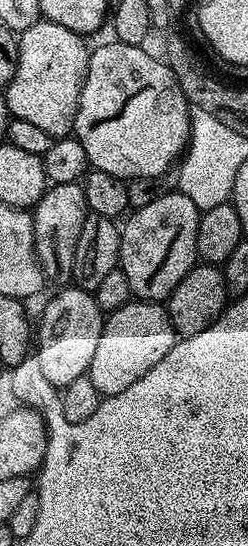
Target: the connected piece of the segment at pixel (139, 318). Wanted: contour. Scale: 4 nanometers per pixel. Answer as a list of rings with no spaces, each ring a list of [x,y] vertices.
[[[129,300],[114,315],[107,317],[102,324],[100,344],[96,344],[96,353],[92,356],[92,364],[88,376],[92,384],[96,384],[99,394],[105,396],[124,392],[148,368],[160,364],[168,352],[172,352],[176,335],[170,315],[166,313],[165,305],[156,302]]]

